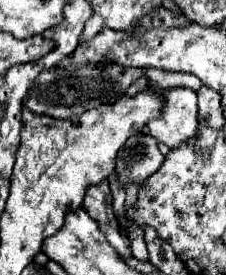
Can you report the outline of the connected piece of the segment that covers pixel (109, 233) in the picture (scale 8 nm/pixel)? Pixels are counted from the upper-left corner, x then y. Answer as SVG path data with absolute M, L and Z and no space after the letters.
M104 180L102 184L92 184L86 190L88 192L82 206L86 206L86 210L98 222L100 230L104 232L108 242L116 248L116 252L122 256L132 256L132 248L128 246L128 240L122 234L118 234L118 224L116 224L118 220L112 210L112 192L108 180Z

